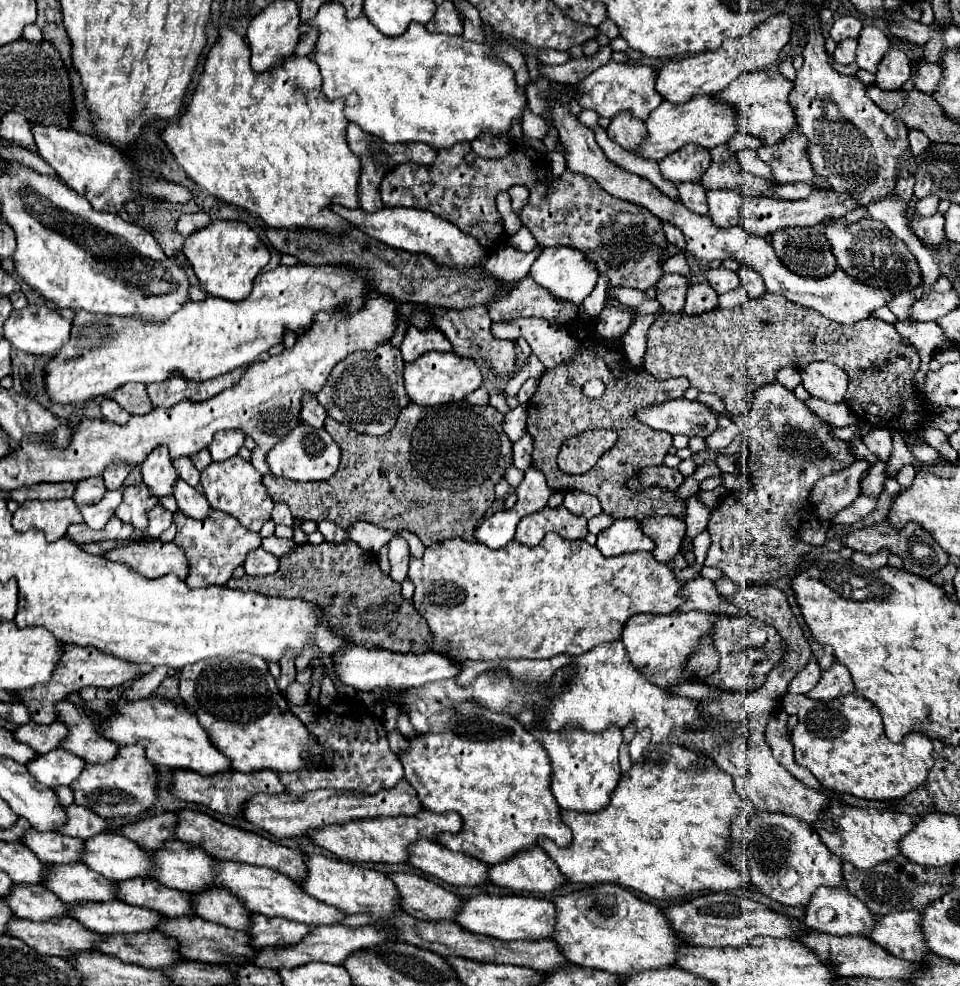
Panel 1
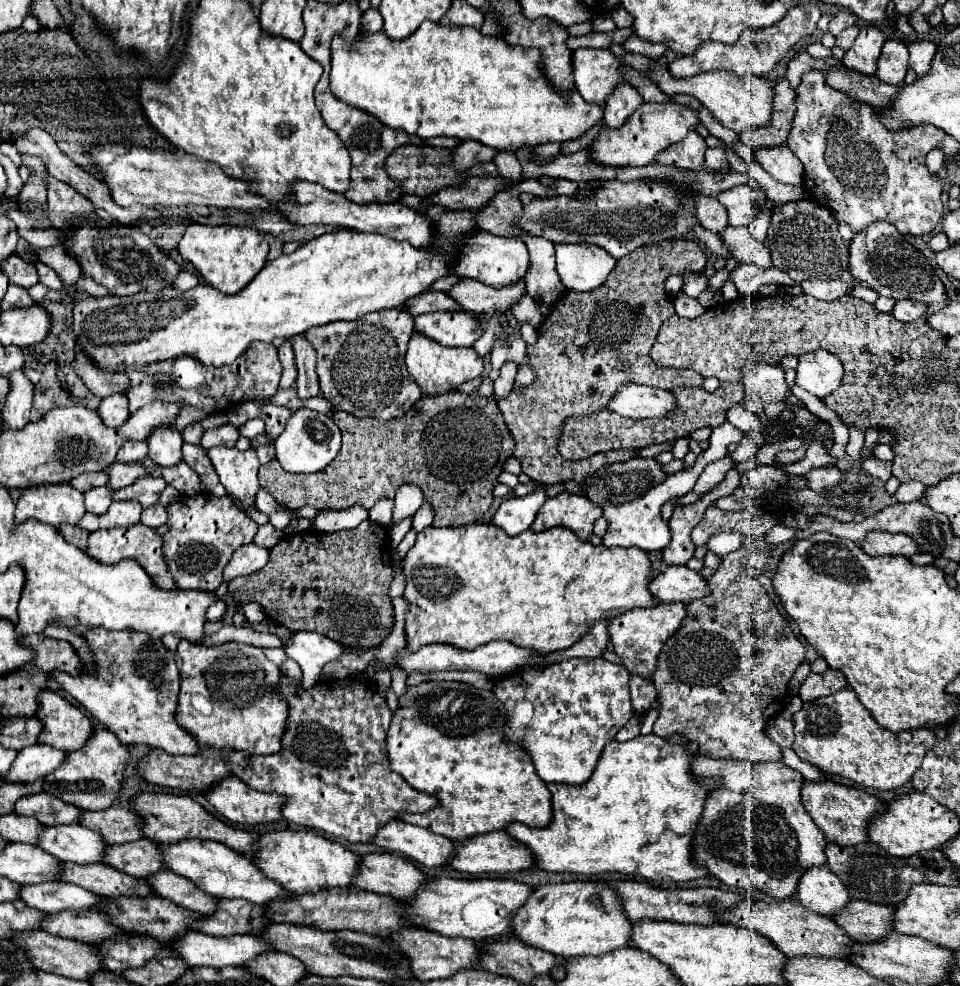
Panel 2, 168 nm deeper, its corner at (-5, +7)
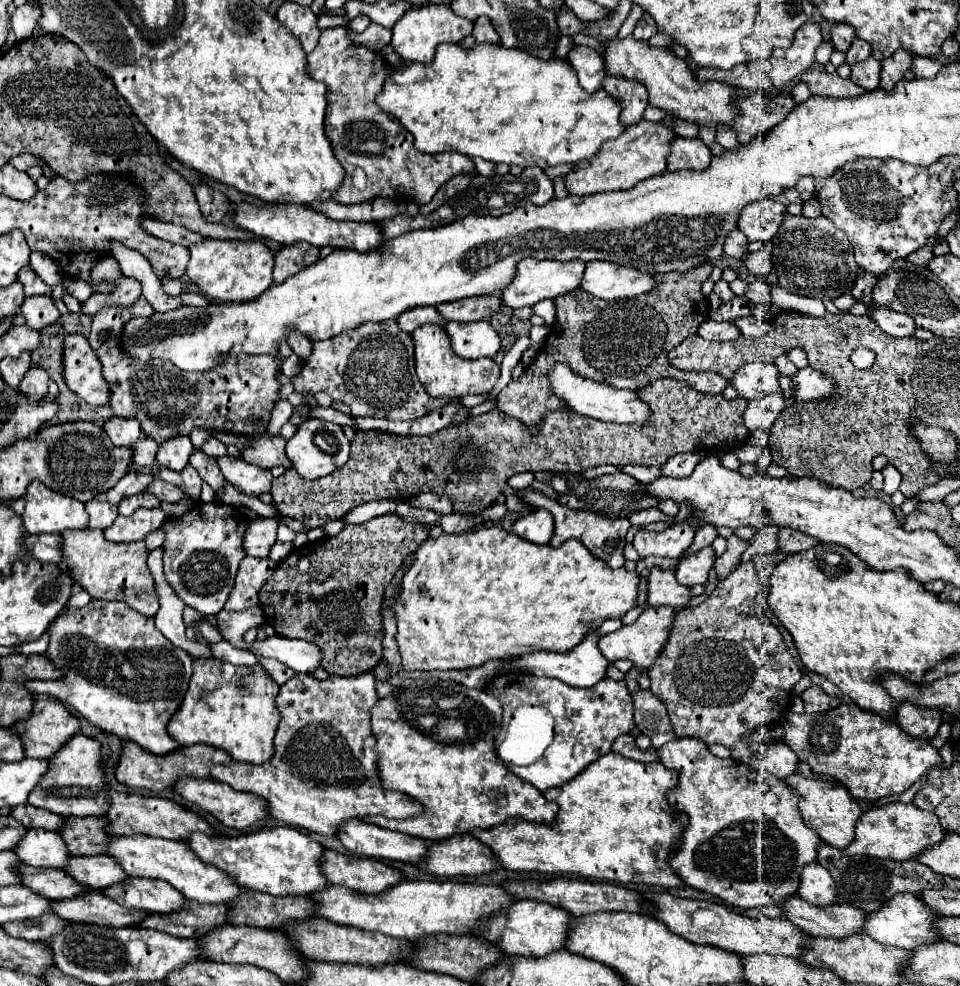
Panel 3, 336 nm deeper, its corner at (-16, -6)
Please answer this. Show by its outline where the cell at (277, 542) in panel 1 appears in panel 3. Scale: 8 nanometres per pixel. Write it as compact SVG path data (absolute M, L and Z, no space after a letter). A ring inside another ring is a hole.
M254 519L248 525L248 539L244 539L244 549L252 557L268 557L272 545L276 543L278 521L276 519Z

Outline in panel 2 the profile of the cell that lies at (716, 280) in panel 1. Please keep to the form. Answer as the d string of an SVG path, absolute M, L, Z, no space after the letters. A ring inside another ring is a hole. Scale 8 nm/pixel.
M737 264L737 268L731 272L729 278L743 296L751 296L759 292L763 284L779 284L779 286L793 284L793 280L785 276L785 272L779 272L777 268L759 268L755 264Z

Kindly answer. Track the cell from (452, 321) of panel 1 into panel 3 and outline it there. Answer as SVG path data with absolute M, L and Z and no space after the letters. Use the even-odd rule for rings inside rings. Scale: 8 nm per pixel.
M410 309L408 313L402 313L402 317L396 319L396 323L406 333L414 333L422 325L440 325L440 327L446 325L446 321L438 313L438 309Z

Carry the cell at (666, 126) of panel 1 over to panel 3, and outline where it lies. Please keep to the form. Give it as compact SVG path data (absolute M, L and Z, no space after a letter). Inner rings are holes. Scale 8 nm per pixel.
M640 121L628 127L620 137L604 143L600 147L600 153L596 153L596 157L590 157L588 161L580 161L580 165L574 165L574 169L566 175L566 187L570 195L590 195L590 193L632 189L638 181L644 181L648 177L666 171L666 159L672 151L670 147L674 139L676 133L670 127L664 127L662 123Z

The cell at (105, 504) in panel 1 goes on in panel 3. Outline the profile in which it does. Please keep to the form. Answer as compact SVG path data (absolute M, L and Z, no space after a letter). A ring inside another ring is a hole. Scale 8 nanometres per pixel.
M88 501L86 511L90 515L90 529L106 529L118 517L118 507L108 501Z

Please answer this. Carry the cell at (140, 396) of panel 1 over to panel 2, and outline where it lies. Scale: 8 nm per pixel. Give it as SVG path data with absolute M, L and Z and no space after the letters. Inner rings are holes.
M81 348L75 350L75 360L71 366L83 384L99 398L107 398L129 388L129 378L123 372L101 372L101 368L97 368L97 364L93 364L93 360L81 352Z

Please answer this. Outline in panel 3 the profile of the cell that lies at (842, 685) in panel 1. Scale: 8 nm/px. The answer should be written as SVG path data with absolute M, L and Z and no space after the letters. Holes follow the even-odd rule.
M812 685L810 689L806 689L802 693L802 701L804 701L806 713L818 713L818 711L824 713L824 711L834 709L836 705L842 703L838 697L832 697L828 693L824 693L822 687L818 687L818 685Z

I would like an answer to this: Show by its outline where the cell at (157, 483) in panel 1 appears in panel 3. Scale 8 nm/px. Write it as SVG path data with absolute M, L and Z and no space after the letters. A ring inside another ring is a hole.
M180 435L180 437L164 441L164 445L160 445L160 449L158 449L156 459L162 467L182 471L188 465L188 459L190 459L192 451L194 451L194 447L192 447L190 437Z

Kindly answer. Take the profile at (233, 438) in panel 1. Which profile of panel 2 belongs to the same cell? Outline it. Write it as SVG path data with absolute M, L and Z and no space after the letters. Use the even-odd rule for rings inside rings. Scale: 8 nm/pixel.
M223 424L223 426L213 428L213 430L207 430L203 434L201 446L205 450L209 450L213 446L229 446L231 448L231 446L235 446L237 438L239 438L239 430L235 426L231 426L231 424Z

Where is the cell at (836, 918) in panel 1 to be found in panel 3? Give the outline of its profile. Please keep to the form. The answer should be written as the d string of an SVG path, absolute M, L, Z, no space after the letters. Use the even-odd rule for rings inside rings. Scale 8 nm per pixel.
M808 865L808 869L804 869L804 875L800 877L798 895L810 905L828 907L836 903L836 883L822 865Z

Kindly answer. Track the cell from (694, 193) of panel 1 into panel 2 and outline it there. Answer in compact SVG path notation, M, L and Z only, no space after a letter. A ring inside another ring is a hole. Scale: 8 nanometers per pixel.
M697 196L695 202L697 202L697 218L699 218L703 228L719 234L719 232L723 232L723 228L729 226L725 206L721 206L715 198Z

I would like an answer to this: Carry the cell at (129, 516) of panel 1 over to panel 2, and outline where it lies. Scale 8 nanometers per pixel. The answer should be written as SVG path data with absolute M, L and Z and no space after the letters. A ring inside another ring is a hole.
M161 476L151 478L139 478L131 486L125 486L117 492L113 492L113 500L139 500L143 508L153 506L159 502L159 494L165 488L165 480Z

